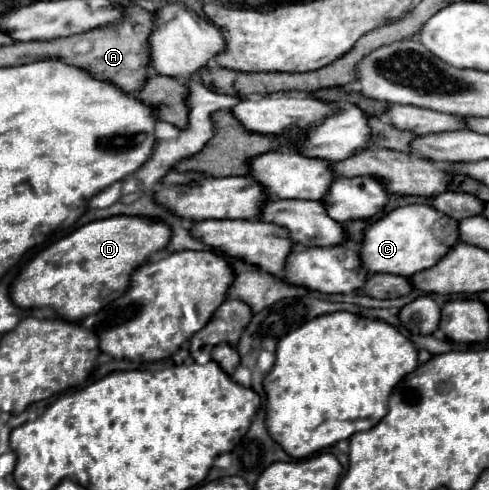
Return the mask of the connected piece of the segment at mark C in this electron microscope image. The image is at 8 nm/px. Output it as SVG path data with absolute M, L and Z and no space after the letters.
M410 204L394 208L364 230L360 246L360 262L368 274L396 274L410 276L426 266L434 266L450 246L458 242L458 222L438 214L426 204Z

